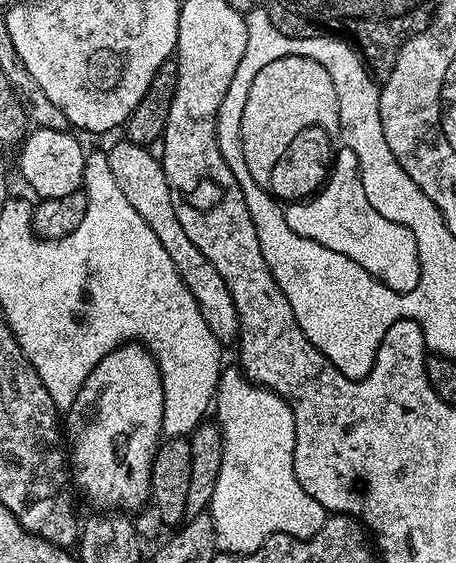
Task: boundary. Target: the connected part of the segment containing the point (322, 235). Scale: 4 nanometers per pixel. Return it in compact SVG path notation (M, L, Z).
M335 155L335 162L331 167L331 174L328 176L327 182L320 190L316 192L311 198L306 201L293 201L284 208L285 220L287 225L291 225L291 229L295 233L299 233L299 237L307 237L311 241L315 241L319 245L323 245L325 250L339 253L342 259L350 259L355 261L355 265L361 267L365 272L371 273L374 280L381 282L389 287L390 291L400 291L402 293L415 289L419 285L417 279L417 251L413 251L413 239L409 239L409 231L401 231L401 227L393 227L393 223L385 223L385 219L380 219L379 216L369 211L369 203L365 203L365 195L361 195L361 186L357 184L355 172L353 172L353 159L348 155Z

